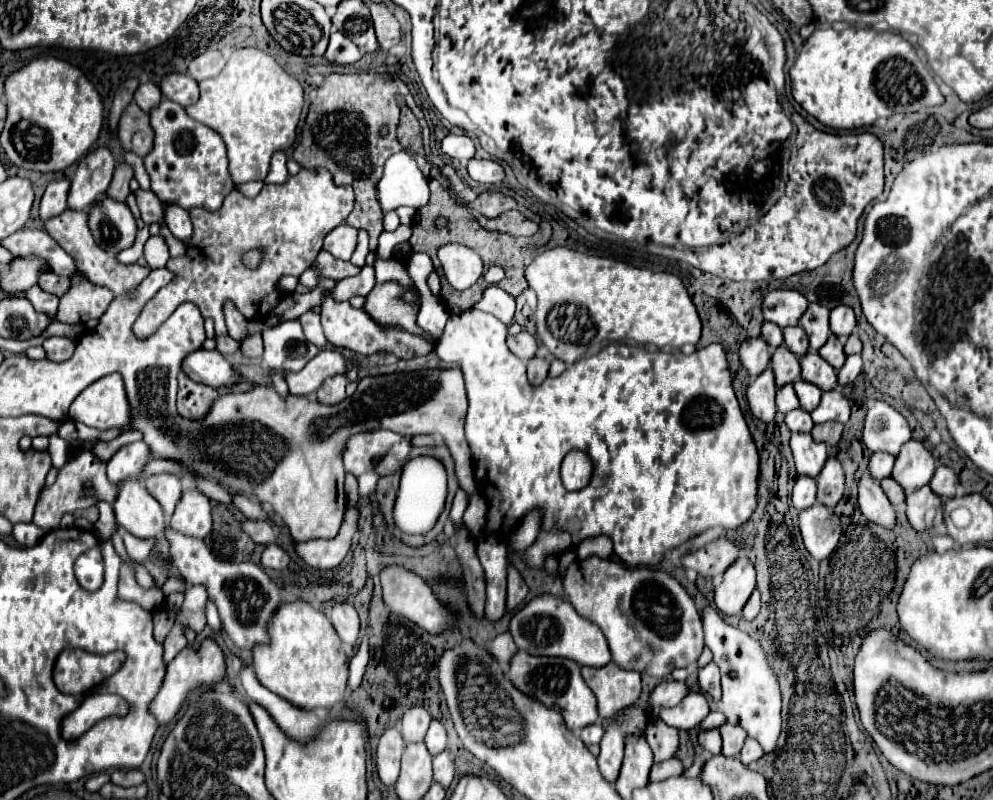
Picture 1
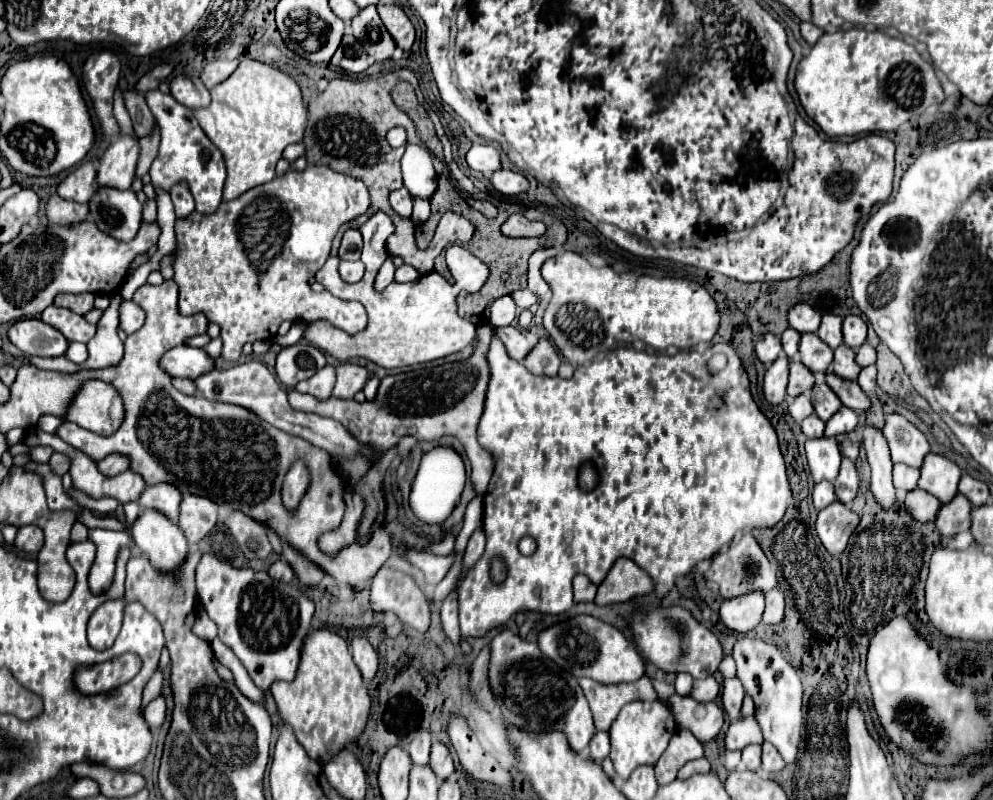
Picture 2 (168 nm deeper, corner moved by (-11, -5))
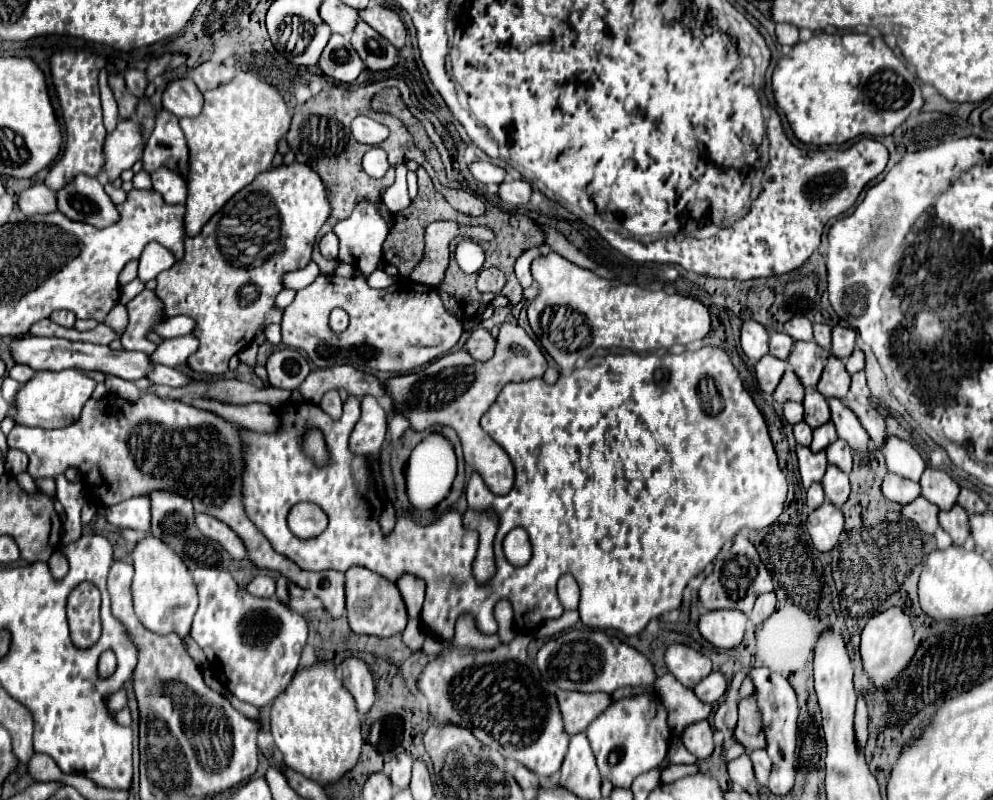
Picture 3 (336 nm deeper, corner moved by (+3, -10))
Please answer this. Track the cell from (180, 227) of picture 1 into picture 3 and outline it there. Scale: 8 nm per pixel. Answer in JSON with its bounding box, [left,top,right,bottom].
[151,169,187,205]

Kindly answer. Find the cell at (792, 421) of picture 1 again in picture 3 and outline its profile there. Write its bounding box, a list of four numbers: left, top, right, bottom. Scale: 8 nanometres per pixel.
[793,421,811,445]

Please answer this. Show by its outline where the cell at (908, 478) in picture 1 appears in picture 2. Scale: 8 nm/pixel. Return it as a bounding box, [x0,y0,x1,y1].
[919,454,961,504]

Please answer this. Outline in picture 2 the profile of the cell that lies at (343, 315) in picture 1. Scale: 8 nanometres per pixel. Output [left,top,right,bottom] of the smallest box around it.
[175,166,369,362]

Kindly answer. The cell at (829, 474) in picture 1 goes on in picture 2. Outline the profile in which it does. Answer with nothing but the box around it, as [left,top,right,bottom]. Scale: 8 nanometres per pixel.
[833,458,859,508]

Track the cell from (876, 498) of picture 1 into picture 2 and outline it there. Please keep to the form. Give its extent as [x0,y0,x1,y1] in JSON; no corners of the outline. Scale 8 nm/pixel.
[863,424,897,508]

